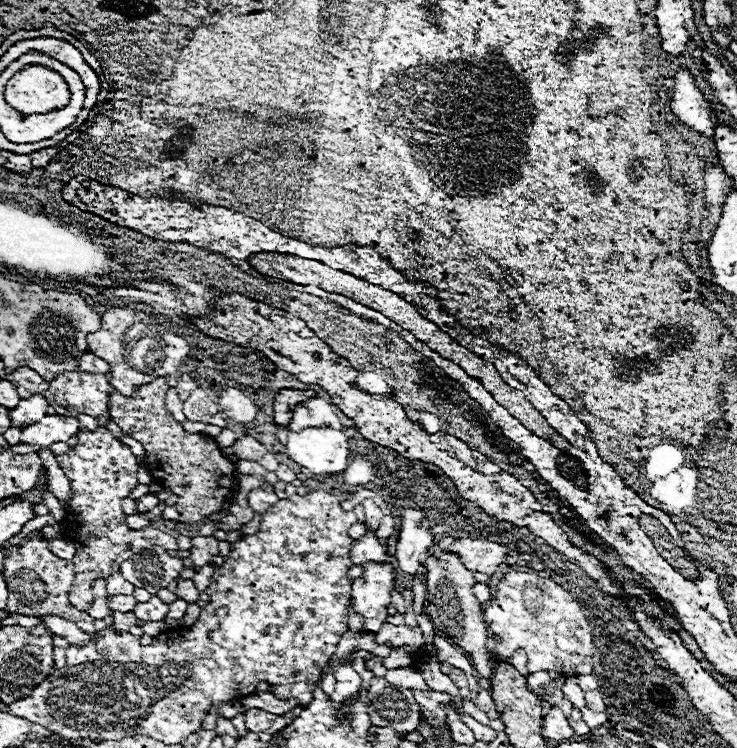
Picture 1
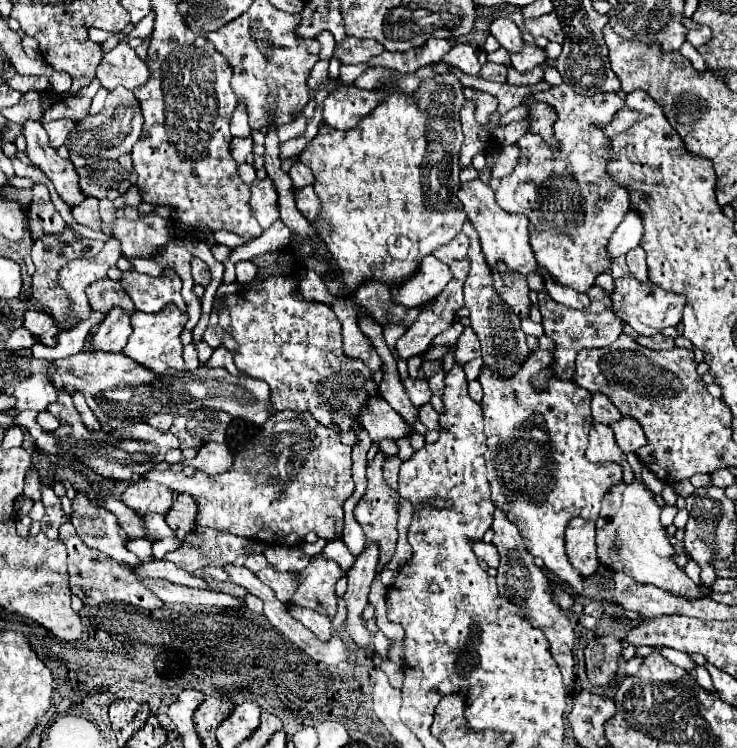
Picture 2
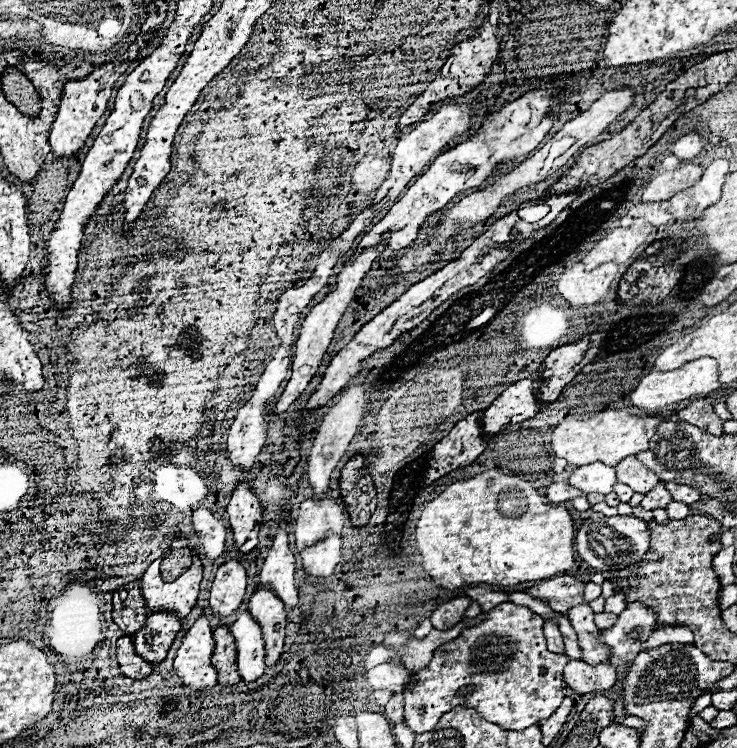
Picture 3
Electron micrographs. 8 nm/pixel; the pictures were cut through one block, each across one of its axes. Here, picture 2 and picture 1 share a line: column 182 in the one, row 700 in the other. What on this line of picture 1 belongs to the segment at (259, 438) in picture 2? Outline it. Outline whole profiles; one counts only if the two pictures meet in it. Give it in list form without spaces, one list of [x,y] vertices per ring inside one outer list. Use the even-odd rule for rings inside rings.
[[[480,690],[478,692],[478,698],[474,700],[474,704],[488,716],[488,718],[500,718],[502,714],[496,710],[496,706],[494,706],[494,702],[492,702],[492,698],[490,698],[490,692],[488,690]]]

